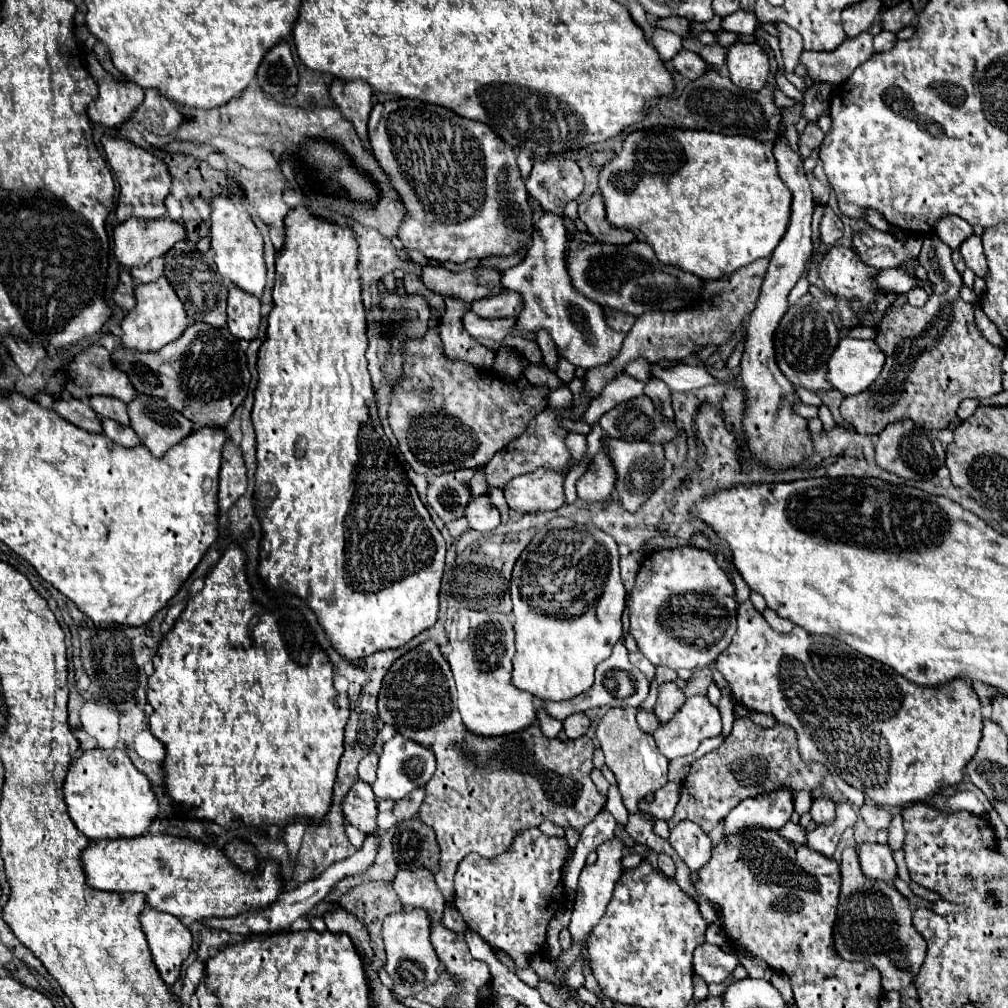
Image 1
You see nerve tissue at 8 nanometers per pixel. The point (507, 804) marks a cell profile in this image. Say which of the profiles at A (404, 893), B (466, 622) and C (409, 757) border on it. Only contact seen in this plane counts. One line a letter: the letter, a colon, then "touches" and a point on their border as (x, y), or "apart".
A: touches (440, 890)
B: touches (460, 714)
C: touches (427, 748)

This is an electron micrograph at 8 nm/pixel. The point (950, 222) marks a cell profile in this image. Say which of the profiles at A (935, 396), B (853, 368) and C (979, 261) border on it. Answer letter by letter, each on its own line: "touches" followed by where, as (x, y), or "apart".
A: touches (942, 240)
B: apart
C: touches (965, 240)

